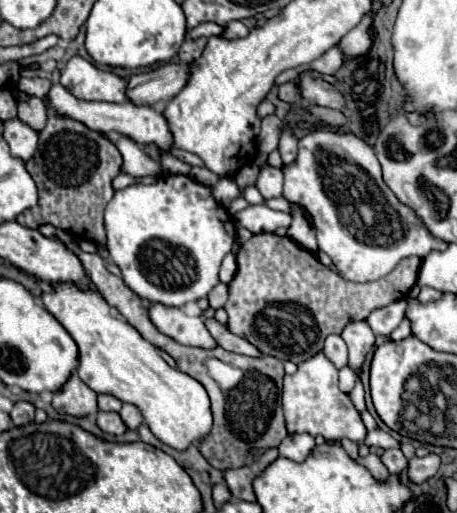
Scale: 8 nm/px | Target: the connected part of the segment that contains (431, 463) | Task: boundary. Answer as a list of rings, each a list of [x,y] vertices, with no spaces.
[[[428,454],[424,458],[410,458],[408,460],[408,480],[414,484],[422,484],[424,480],[432,478],[440,468],[440,458],[436,454]]]

